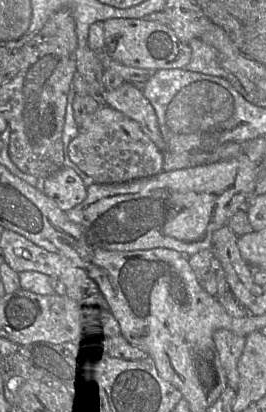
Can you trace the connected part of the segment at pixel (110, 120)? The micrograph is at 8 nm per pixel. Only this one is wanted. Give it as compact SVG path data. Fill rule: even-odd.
M101 103L97 110L78 125L78 135L68 144L70 160L95 183L124 183L157 175L163 171L163 152L142 131L137 122L122 112Z

